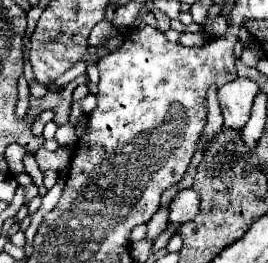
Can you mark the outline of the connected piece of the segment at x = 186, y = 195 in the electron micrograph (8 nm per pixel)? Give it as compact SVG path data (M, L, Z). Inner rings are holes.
M192 188L184 190L170 204L170 224L174 224L174 222L180 222L180 224L188 222L188 220L192 220L198 214L198 210L200 210L200 196L198 196L198 192L194 192Z

